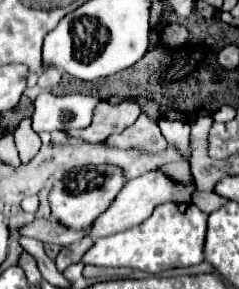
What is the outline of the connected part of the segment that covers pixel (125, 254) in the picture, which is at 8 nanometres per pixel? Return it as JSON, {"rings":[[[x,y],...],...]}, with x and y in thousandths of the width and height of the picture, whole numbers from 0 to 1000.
{"rings":[[[795,699],[669,706],[636,734],[636,747],[611,754],[586,782],[552,782],[452,824],[410,824],[393,851],[351,879],[343,907],[393,920],[469,920],[469,927],[536,920],[603,941],[678,941],[703,927],[837,913],[845,844],[862,817],[862,754],[870,747]]]}

